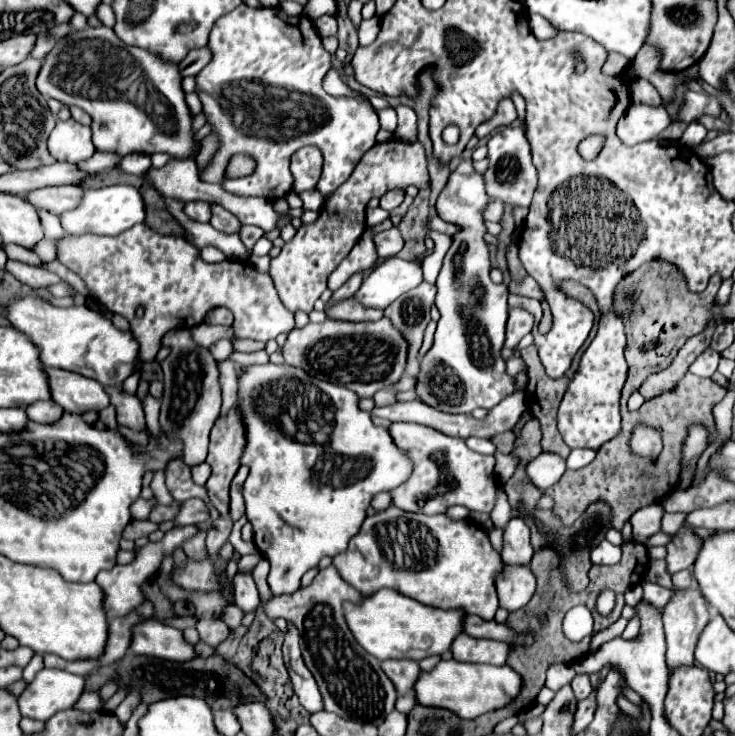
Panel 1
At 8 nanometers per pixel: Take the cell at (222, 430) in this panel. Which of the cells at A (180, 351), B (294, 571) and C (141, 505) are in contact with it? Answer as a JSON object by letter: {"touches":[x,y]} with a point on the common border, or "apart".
{"A":{"touches":[209,438]},"B":{"touches":[245,432]},"C":"apart"}

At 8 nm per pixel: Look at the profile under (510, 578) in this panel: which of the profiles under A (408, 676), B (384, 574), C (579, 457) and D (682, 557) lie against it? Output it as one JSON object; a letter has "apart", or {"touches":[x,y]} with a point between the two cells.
{"A":"apart","B":{"touches":[497,588]},"C":"apart","D":"apart"}

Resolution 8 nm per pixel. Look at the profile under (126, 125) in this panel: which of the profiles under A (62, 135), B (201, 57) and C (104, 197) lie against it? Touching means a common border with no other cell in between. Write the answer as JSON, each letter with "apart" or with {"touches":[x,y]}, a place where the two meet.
{"A":{"touches":[91,138]},"B":{"touches":[178,71]},"C":"apart"}

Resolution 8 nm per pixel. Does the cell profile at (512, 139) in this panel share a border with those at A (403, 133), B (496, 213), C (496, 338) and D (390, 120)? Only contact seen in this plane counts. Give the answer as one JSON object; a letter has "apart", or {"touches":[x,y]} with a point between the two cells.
{"A":"apart","B":{"touches":[498,199]},"C":{"touches":[485,188]},"D":"apart"}

